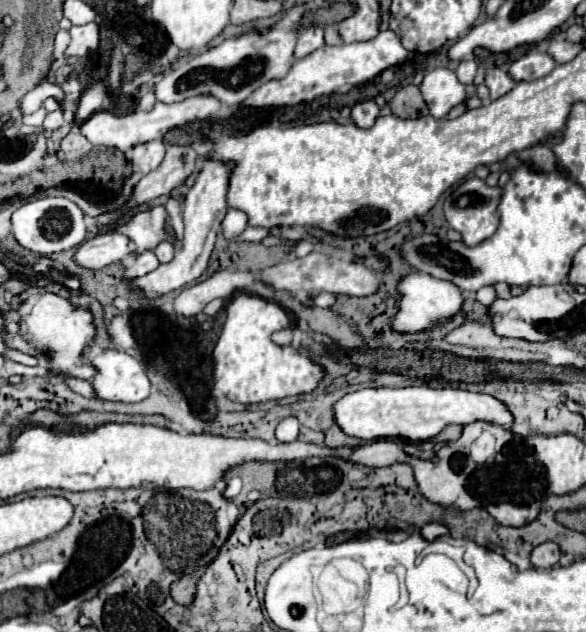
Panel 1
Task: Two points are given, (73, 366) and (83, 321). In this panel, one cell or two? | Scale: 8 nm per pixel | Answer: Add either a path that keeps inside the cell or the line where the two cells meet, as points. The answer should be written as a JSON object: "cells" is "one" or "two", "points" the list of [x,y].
{"cells":"one","points":[[73,344]]}

